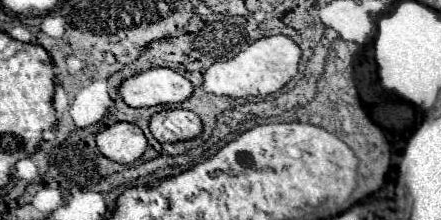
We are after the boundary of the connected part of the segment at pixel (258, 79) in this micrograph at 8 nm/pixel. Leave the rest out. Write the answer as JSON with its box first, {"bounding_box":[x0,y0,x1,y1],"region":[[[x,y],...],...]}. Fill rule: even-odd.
{"bounding_box":[204,36,300,98],"region":[[[262,36],[252,42],[246,50],[238,52],[232,60],[216,62],[204,72],[204,92],[222,94],[230,98],[244,98],[244,96],[268,96],[278,92],[296,72],[300,62],[300,48],[288,36]]]}

